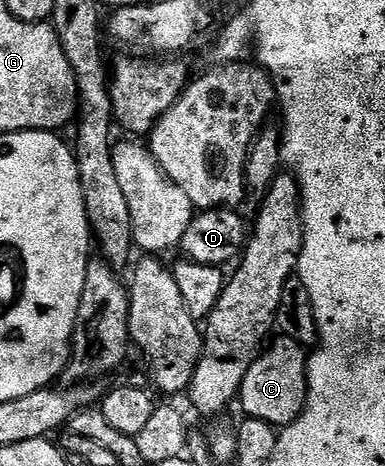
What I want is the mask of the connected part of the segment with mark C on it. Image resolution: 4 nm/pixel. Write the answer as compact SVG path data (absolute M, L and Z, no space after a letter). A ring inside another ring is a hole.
M282 335L272 336L249 367L249 375L245 375L239 389L237 401L243 404L242 412L253 419L265 419L265 423L276 427L297 421L307 406L308 364L309 353L304 346Z

